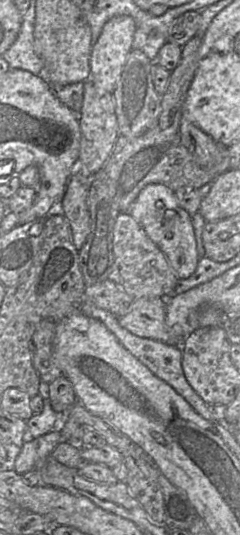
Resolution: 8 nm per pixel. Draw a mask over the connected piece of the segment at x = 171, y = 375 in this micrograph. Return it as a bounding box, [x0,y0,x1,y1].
[81,301,214,420]

